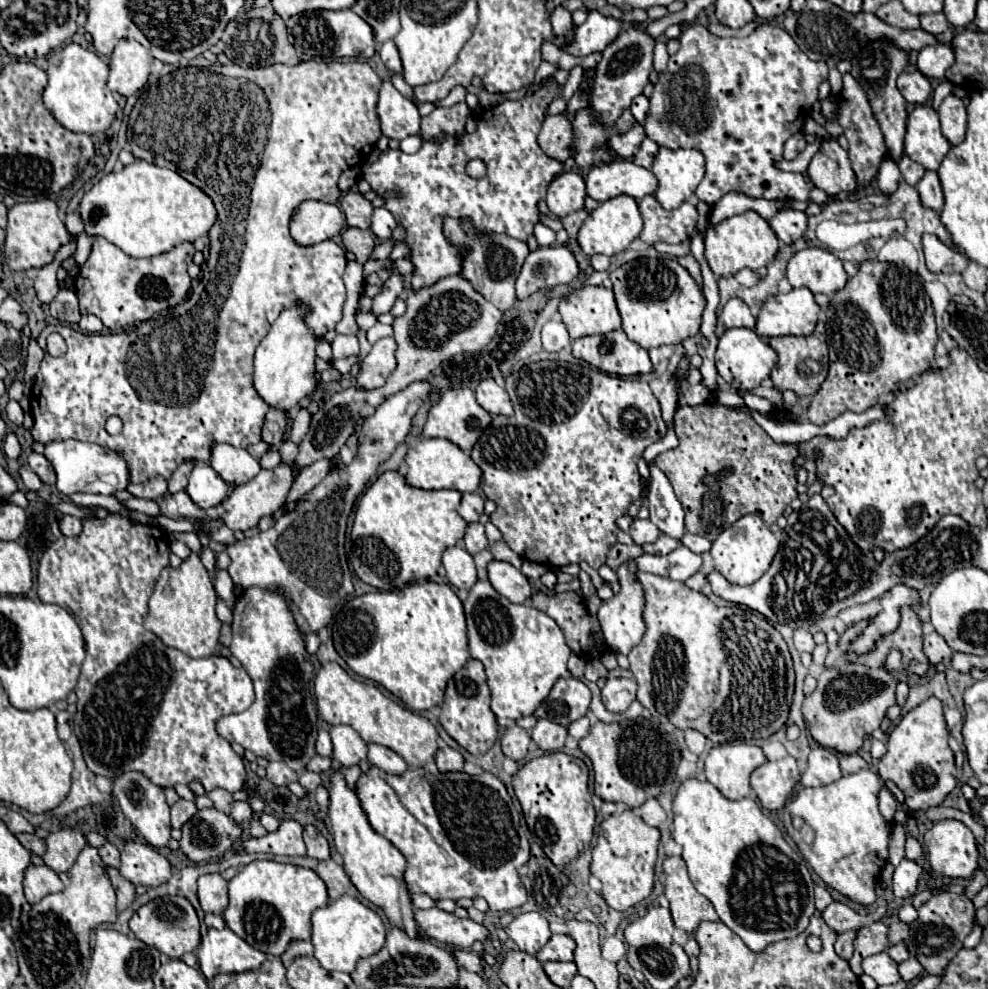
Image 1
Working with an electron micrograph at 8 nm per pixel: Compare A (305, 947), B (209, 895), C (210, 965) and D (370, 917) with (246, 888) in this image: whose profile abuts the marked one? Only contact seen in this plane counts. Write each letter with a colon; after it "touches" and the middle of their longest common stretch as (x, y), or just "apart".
A: touches (291, 943)
B: touches (228, 898)
C: touches (247, 941)
D: touches (310, 918)

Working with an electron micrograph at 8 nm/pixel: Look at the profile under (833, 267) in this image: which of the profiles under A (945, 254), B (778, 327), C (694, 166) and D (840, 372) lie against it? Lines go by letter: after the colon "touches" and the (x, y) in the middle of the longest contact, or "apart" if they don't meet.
A: apart
B: touches (805, 287)
C: apart
D: touches (840, 288)

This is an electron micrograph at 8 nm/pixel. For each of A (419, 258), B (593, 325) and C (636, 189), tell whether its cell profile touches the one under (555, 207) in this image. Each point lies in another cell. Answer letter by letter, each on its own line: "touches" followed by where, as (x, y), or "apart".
A: touches (551, 181)
B: apart
C: touches (584, 184)

